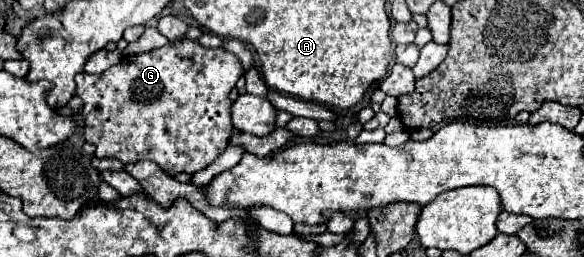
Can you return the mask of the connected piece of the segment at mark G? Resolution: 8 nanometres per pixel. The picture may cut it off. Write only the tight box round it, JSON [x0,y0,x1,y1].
[76,40,242,176]

